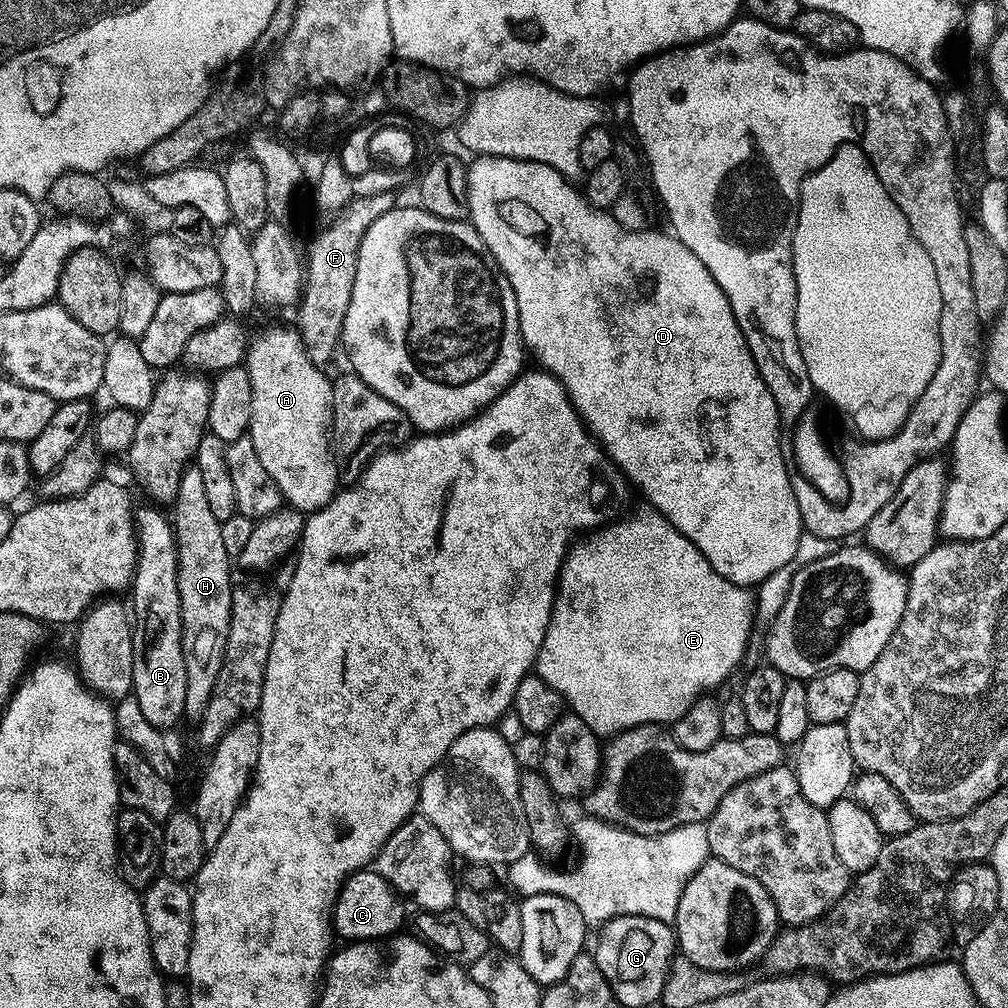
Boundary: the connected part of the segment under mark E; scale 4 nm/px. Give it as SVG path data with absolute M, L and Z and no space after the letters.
M643 506L637 512L632 512L629 516L624 516L620 521L617 519L615 522L609 522L595 530L589 531L587 534L581 535L579 539L575 541L569 547L568 555L564 558L564 565L560 567L560 578L556 585L556 599L552 602L552 617L548 623L548 629L546 630L546 638L542 638L542 646L538 650L536 655L536 663L534 665L534 672L537 676L545 681L550 687L556 691L559 699L564 704L568 703L567 707L571 711L576 713L578 718L582 718L582 722L586 722L586 726L590 726L592 733L597 738L611 738L616 735L617 732L624 732L627 728L633 728L639 724L659 724L661 726L671 726L676 723L677 720L682 718L682 714L686 714L686 710L690 710L690 706L707 690L716 690L724 683L729 674L736 669L739 669L740 662L743 658L744 651L747 648L747 642L750 638L750 634L753 630L753 617L754 617L754 596L747 587L740 587L727 581L726 578L718 574L718 570L714 570L714 566L710 566L710 562L706 562L706 554L702 554L702 550L698 550L698 546L694 546L694 542L690 542L690 538L686 538L681 534L668 519L657 512L655 508L651 506Z

